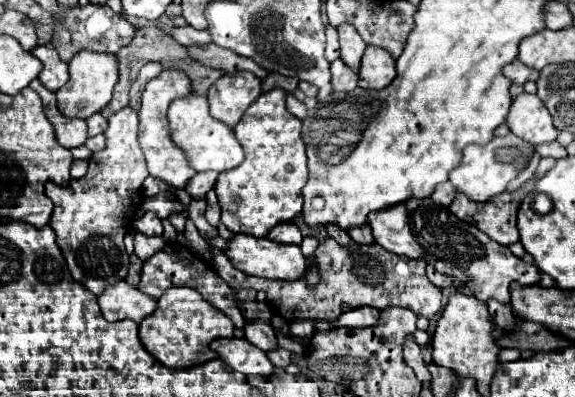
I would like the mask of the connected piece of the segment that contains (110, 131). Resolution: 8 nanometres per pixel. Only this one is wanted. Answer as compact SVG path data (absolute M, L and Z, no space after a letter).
M132 107L114 113L108 119L104 135L106 147L90 157L84 177L72 179L66 187L46 183L46 195L54 203L50 227L56 233L56 243L64 253L72 277L94 295L100 295L116 281L124 281L128 275L130 261L124 237L140 205L142 181L150 175L138 143L138 113Z

